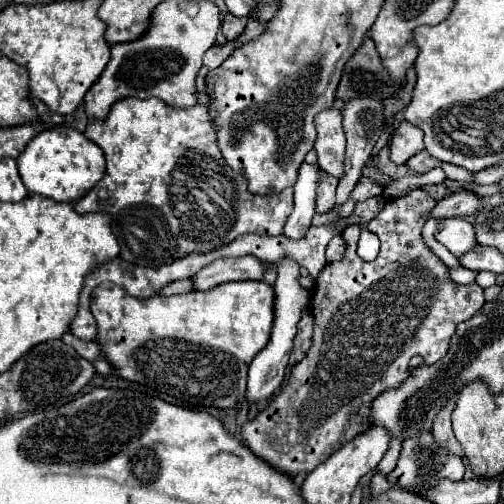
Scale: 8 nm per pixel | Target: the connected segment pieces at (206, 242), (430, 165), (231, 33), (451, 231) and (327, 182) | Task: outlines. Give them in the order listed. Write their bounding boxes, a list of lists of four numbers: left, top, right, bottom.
[[85,98,293,266],[407,150,441,174],[221,14,247,42],[435,218,475,256],[319,172,339,214]]

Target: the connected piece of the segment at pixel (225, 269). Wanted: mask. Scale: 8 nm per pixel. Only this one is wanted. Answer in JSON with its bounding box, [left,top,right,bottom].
[191,254,265,290]

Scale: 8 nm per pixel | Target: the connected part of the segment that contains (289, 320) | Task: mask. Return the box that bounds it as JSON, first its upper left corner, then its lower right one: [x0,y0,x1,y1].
[247,260,309,402]

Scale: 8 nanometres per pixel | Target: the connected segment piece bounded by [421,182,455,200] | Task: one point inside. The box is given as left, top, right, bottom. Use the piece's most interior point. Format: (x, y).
(437, 191)

